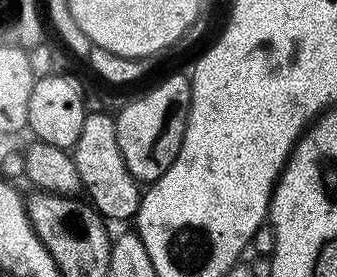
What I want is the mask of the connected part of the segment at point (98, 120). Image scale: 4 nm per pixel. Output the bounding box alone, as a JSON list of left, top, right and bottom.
[71,111,143,222]

